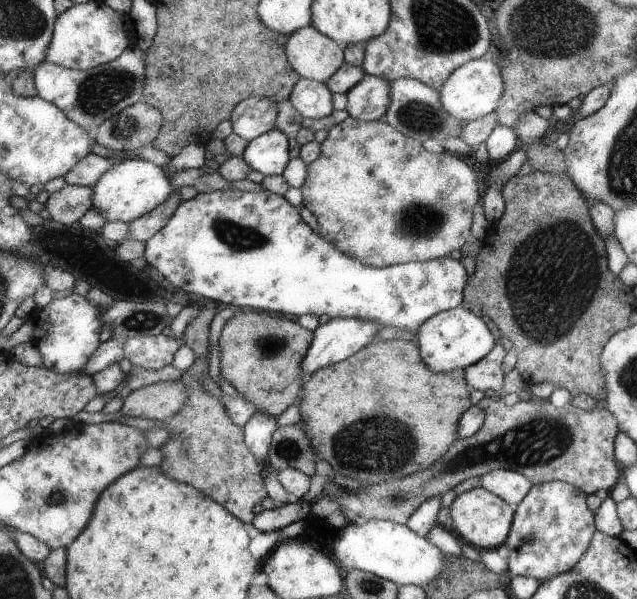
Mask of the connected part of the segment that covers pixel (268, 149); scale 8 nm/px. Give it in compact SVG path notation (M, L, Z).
M274 128L249 142L244 160L264 177L282 176L290 164L290 138Z

